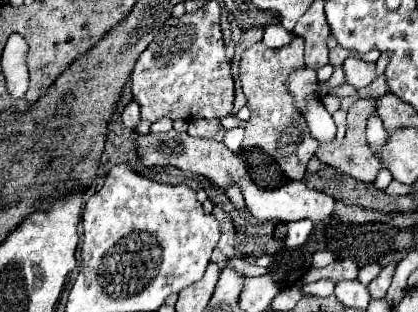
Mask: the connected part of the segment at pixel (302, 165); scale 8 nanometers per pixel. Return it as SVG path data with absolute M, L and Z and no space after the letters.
M295 37L293 43L283 49L269 49L259 41L249 51L245 51L239 61L239 79L247 97L247 107L251 111L251 119L245 125L243 149L263 149L277 161L285 175L295 181L303 179L307 163L319 147L319 143L309 135L305 119L301 119L297 111L293 111L293 99L289 99L289 91L285 91L285 75L303 65L305 63L301 37Z

